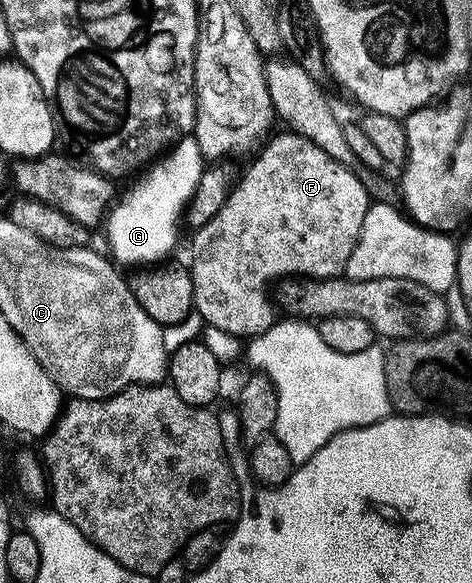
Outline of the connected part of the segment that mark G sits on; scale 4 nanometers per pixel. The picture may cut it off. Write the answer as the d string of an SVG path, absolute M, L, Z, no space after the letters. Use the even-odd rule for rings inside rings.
M186 136L164 151L140 175L142 178L110 205L103 227L105 238L109 241L108 253L114 263L122 267L141 268L168 259L165 257L177 246L177 229L182 229L185 208L197 191L199 176L206 165L207 160L199 152L197 141Z

